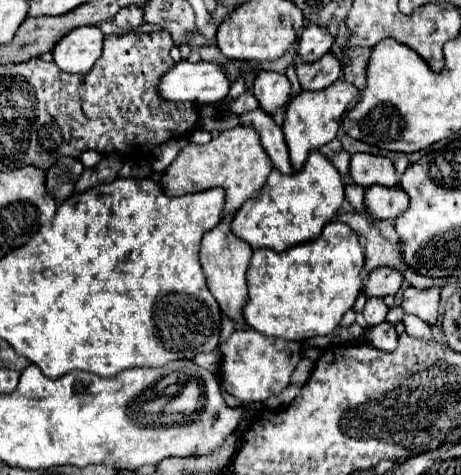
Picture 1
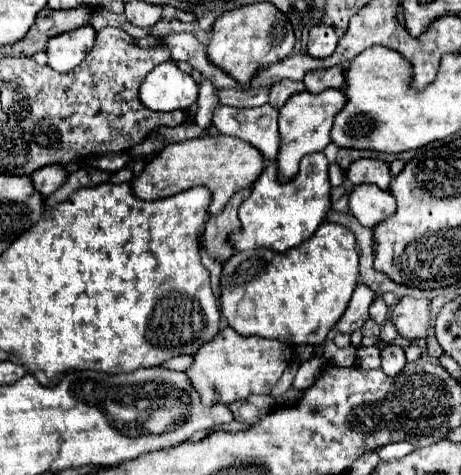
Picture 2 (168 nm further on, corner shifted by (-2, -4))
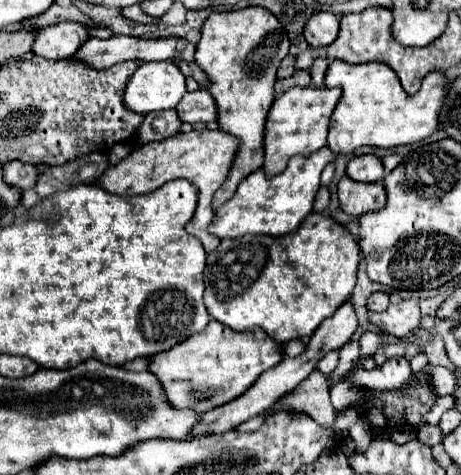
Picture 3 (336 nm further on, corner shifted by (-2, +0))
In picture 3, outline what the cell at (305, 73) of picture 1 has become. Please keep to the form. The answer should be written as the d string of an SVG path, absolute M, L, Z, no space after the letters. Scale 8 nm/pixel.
M316 58L314 60L314 64L312 64L312 68L310 68L310 74L312 74L312 84L316 86L316 88L320 88L320 86L324 86L324 74L326 74L326 70L328 70L328 58Z

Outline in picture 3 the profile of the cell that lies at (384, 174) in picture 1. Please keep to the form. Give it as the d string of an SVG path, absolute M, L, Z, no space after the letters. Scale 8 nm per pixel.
M374 154L356 156L348 162L346 174L356 182L378 182L384 176L384 166Z

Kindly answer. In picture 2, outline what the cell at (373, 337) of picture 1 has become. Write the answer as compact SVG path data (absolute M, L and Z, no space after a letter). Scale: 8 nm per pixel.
M378 344L378 348L380 348L380 358L382 358L382 370L388 376L396 376L406 364L404 350L396 344Z

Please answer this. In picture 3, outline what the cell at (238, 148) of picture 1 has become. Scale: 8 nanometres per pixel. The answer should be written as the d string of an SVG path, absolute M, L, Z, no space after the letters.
M192 130L188 134L174 134L170 138L158 140L158 142L148 142L142 144L140 148L136 148L134 152L130 152L124 160L120 160L114 166L108 166L104 170L104 176L100 176L100 180L96 180L96 184L100 188L104 188L110 194L118 194L118 196L140 196L140 194L148 194L156 188L160 188L162 184L174 180L174 178L184 178L188 182L192 182L198 188L198 206L196 212L192 216L192 220L186 224L186 232L200 238L210 250L216 248L216 242L212 242L212 238L202 236L204 228L208 226L208 222L212 220L212 196L214 192L222 186L232 160L236 156L238 150L238 140L222 130Z

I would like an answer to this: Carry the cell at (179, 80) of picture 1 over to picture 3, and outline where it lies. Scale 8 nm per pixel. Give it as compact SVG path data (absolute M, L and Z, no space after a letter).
M142 62L124 88L124 106L136 114L176 108L186 94L184 80L172 62Z

